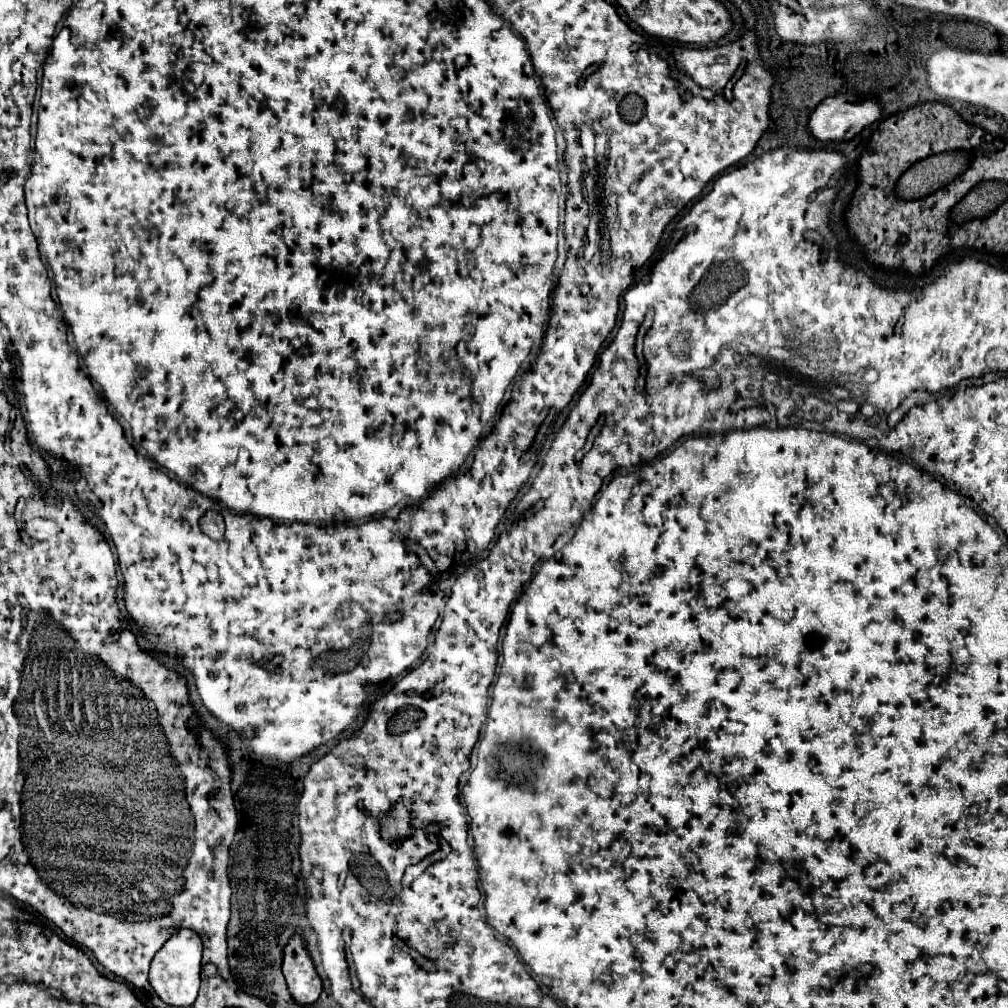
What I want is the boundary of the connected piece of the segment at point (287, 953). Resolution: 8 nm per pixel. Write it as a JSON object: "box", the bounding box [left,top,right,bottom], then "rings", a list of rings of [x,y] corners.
{"box":[282,936,322,1006],"rings":[[[294,936],[284,948],[282,974],[286,978],[290,996],[300,1006],[308,1006],[318,1000],[320,990],[322,990],[322,980],[316,974],[314,964],[304,948],[304,942],[298,936]]]}

